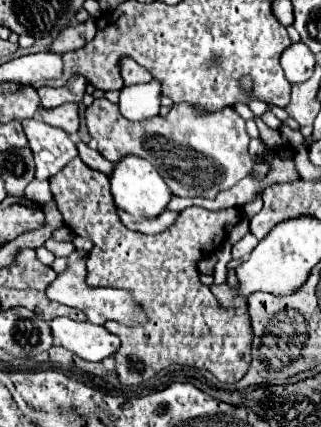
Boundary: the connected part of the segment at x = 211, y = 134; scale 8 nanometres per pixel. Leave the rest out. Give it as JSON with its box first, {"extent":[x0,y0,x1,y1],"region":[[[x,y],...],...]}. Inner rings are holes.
{"extent":[85,97,255,199],"region":[[[103,97],[87,107],[85,119],[89,135],[97,141],[97,151],[107,161],[117,163],[127,155],[147,159],[177,197],[215,199],[217,193],[231,189],[247,177],[255,165],[247,153],[249,135],[245,131],[245,119],[229,107],[197,117],[191,105],[173,105],[167,117],[151,117],[133,123],[119,113],[115,103]]]}

